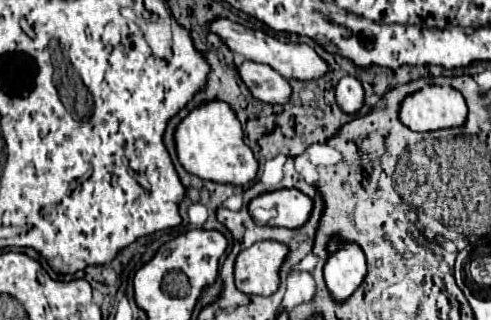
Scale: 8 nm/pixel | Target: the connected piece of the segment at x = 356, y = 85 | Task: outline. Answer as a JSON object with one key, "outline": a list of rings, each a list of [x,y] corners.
{"outline":[[[344,76],[336,84],[336,102],[342,112],[358,114],[364,106],[364,88],[362,82],[354,76]]]}

